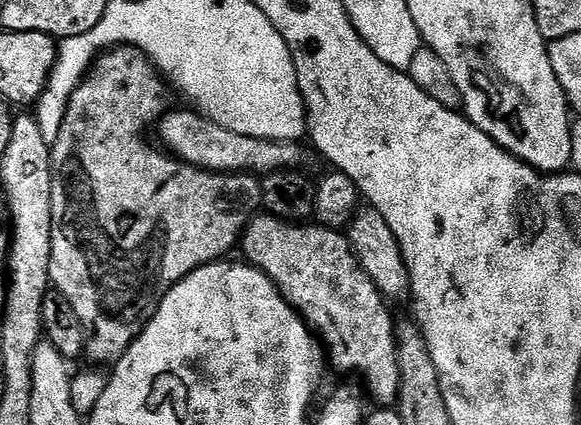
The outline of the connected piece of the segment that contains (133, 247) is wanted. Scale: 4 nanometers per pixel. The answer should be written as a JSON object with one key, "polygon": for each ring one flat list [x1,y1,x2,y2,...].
{"polygon":[[115,46,94,59,90,73,83,78,82,83,72,92,70,103,66,109,64,120,60,124,58,139,52,143,50,151,50,171,52,172,52,254,50,256,50,281,53,289,76,308,76,316,80,316,80,324,84,328,86,337,85,357,91,358,91,363,107,362,113,364,121,358,128,349,142,335,142,328,154,316,158,303,165,294,178,282,201,266,210,262,225,259,230,249,239,245,240,239,246,233,252,215,262,206,262,183,255,175,245,172,240,174,213,174,210,170,197,170,187,162,171,156,165,149,153,146,146,139,146,129,161,122,162,117,171,109,171,87,165,78,158,73,153,62,132,46]]}

